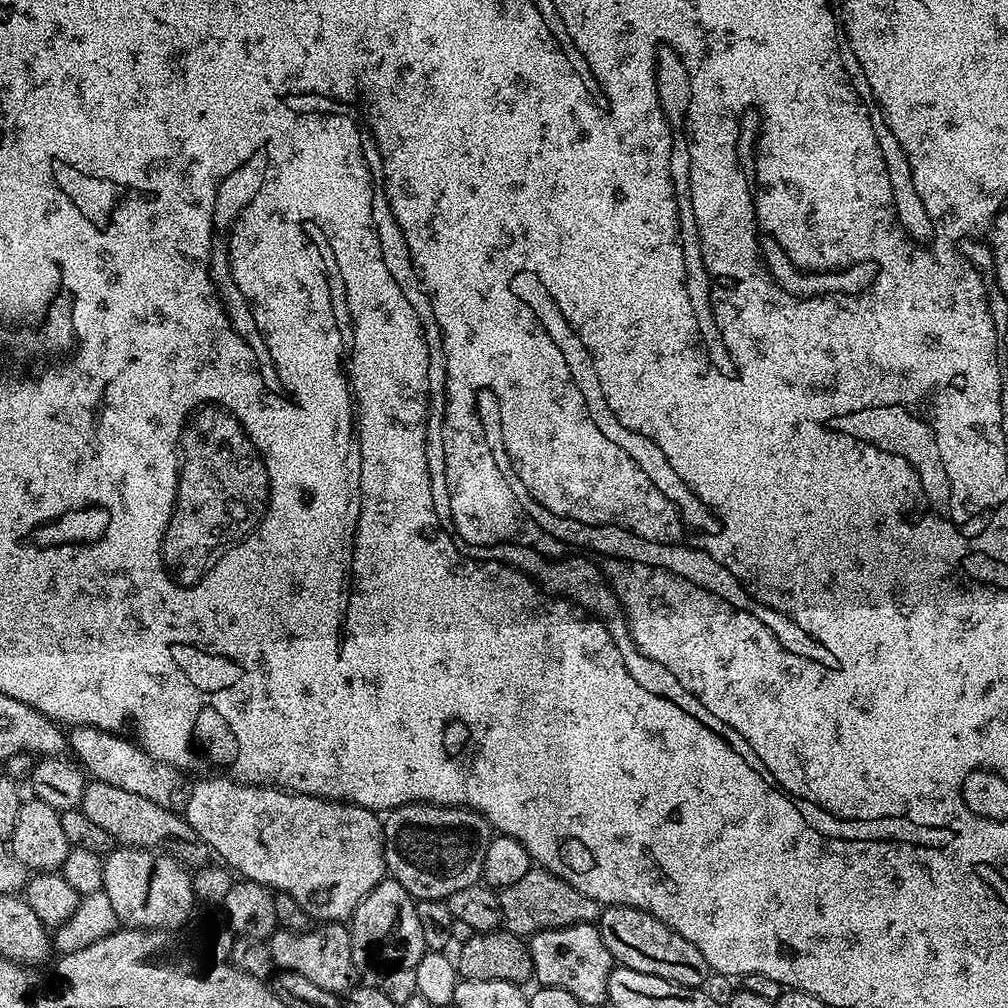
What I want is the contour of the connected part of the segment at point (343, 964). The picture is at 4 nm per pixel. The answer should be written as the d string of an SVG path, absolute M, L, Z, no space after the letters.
M320 922L307 932L295 932L277 927L276 933L268 937L270 958L274 958L277 969L281 972L303 974L322 986L322 990L330 990L344 994L353 987L352 979L358 975L358 969L352 957L352 933L343 923Z

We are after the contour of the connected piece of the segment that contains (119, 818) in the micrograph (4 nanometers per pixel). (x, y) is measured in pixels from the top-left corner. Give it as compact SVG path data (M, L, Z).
M91 779L85 785L80 810L88 820L106 830L113 841L123 847L165 852L190 866L198 866L207 861L207 845L186 823L183 815L175 809L158 806L148 798L127 793L126 790L111 786L110 783Z

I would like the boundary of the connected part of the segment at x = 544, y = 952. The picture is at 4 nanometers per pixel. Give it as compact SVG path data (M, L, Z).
M575 924L535 932L527 941L527 946L537 985L570 990L570 994L574 994L582 1006L603 1005L607 1001L614 961L610 950L606 950L606 942L602 942L602 934L596 924Z

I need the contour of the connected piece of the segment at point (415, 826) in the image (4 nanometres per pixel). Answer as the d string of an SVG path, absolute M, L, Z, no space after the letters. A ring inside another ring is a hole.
M404 804L393 808L382 820L384 826L384 866L387 875L405 888L413 900L447 901L450 894L477 883L483 877L486 850L494 835L493 825L480 812L447 804Z

